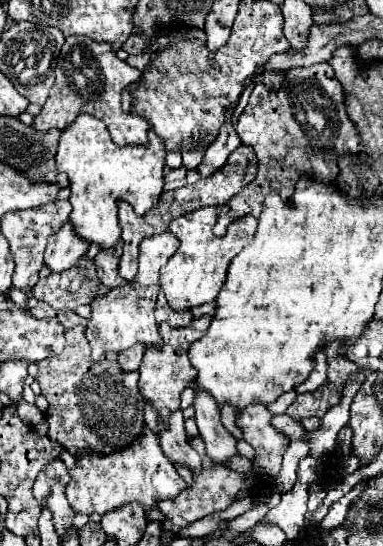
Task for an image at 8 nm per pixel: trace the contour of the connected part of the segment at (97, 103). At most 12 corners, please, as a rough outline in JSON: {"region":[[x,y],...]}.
{"region":[[66,38],[36,130],[98,116],[118,146],[146,146],[124,114],[140,70],[106,42]]}

